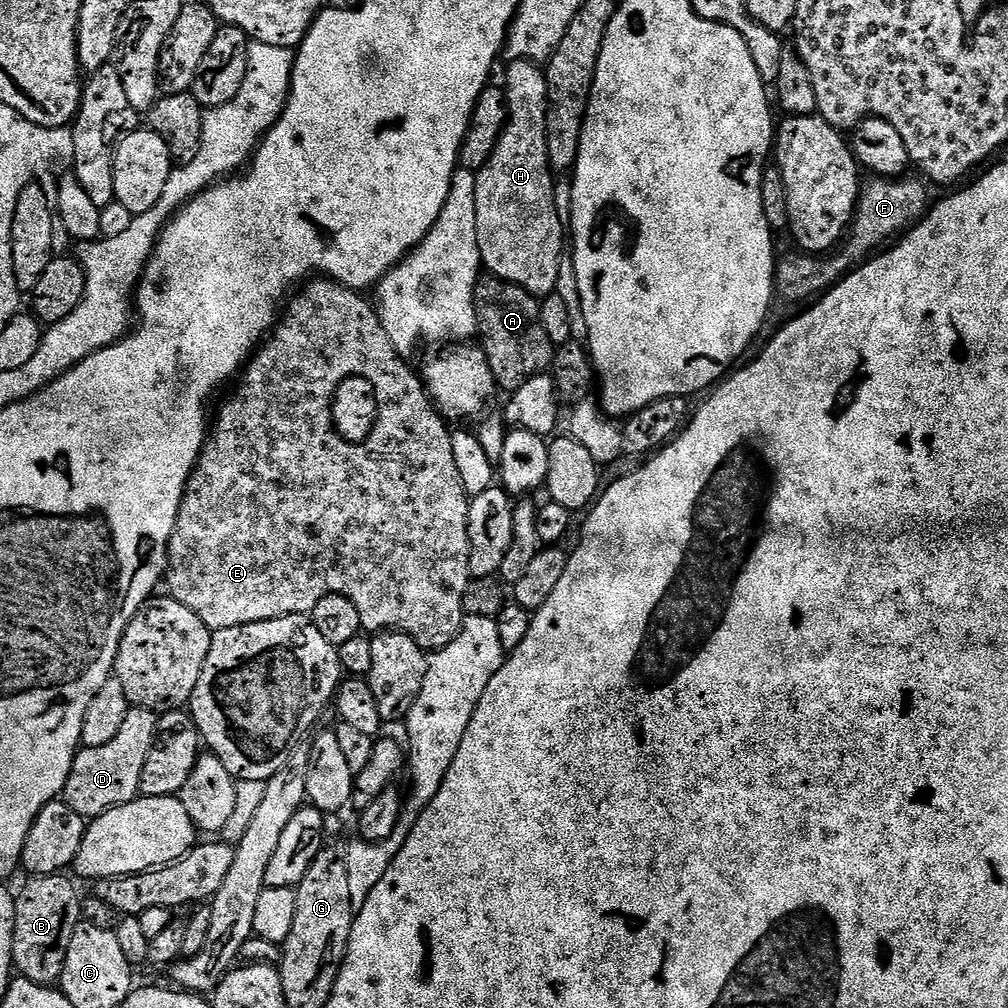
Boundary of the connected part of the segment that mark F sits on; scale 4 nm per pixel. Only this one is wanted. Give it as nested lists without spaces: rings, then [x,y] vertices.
[[[872,178],[869,179],[869,184],[867,181],[861,187],[860,197],[856,199],[856,215],[852,217],[846,239],[838,250],[831,254],[796,254],[800,256],[788,256],[785,260],[783,257],[776,265],[774,277],[774,288],[779,299],[781,296],[782,299],[796,304],[799,300],[811,301],[819,297],[840,283],[848,273],[855,272],[873,253],[895,241],[905,229],[917,223],[927,213],[930,201],[928,192],[924,189],[924,180],[908,179]]]

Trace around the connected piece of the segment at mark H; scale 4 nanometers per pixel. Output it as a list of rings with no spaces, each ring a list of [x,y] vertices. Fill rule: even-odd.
[[[513,60],[507,65],[504,72],[502,87],[506,94],[508,103],[508,120],[504,123],[502,134],[498,138],[498,146],[494,146],[494,154],[490,154],[490,162],[482,166],[476,173],[476,189],[474,190],[474,202],[476,203],[476,213],[478,214],[478,250],[480,251],[480,263],[491,275],[497,276],[499,280],[505,280],[511,284],[522,286],[522,290],[529,292],[531,296],[543,298],[553,295],[558,282],[558,270],[560,269],[560,259],[566,255],[566,220],[560,217],[560,208],[556,205],[556,180],[550,158],[546,154],[546,114],[548,113],[548,83],[544,77],[545,69],[539,63],[531,60]]]

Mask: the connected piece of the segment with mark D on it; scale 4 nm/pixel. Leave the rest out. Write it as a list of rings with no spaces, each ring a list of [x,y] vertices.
[[[129,707],[122,730],[118,730],[112,741],[106,742],[106,746],[81,747],[77,751],[62,793],[70,810],[78,810],[78,814],[85,818],[95,818],[140,796],[142,766],[146,766],[146,758],[150,758],[150,750],[156,744],[157,719],[157,713]]]

